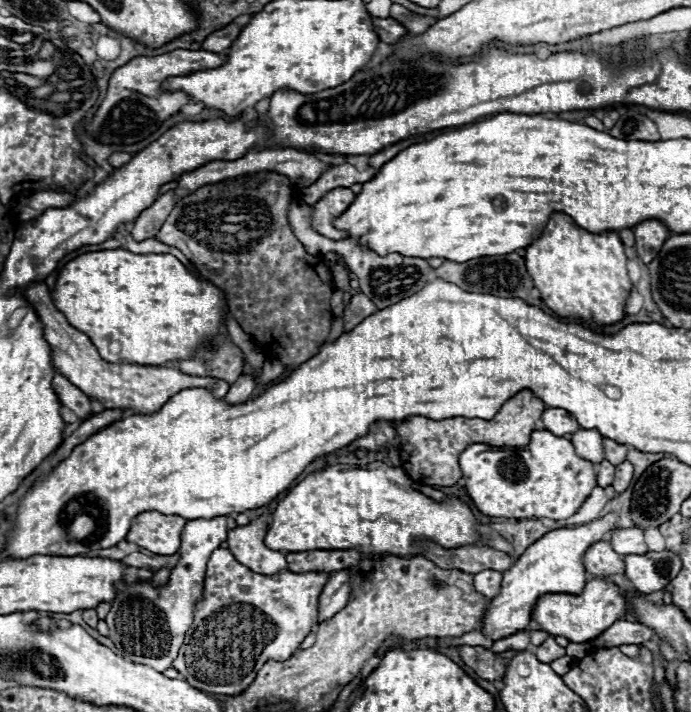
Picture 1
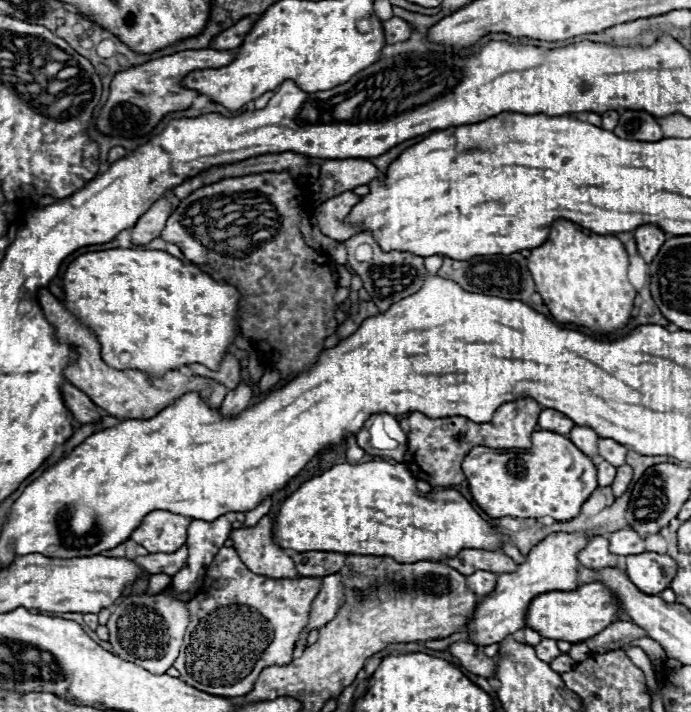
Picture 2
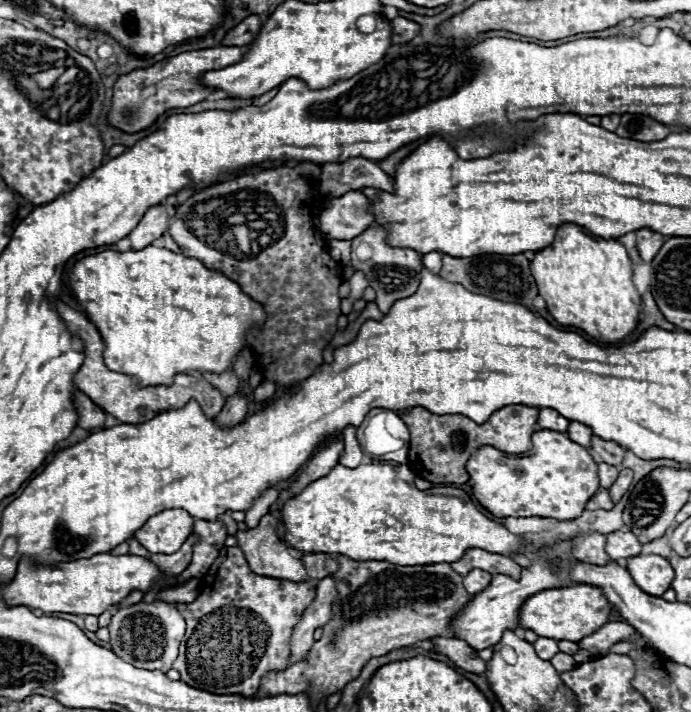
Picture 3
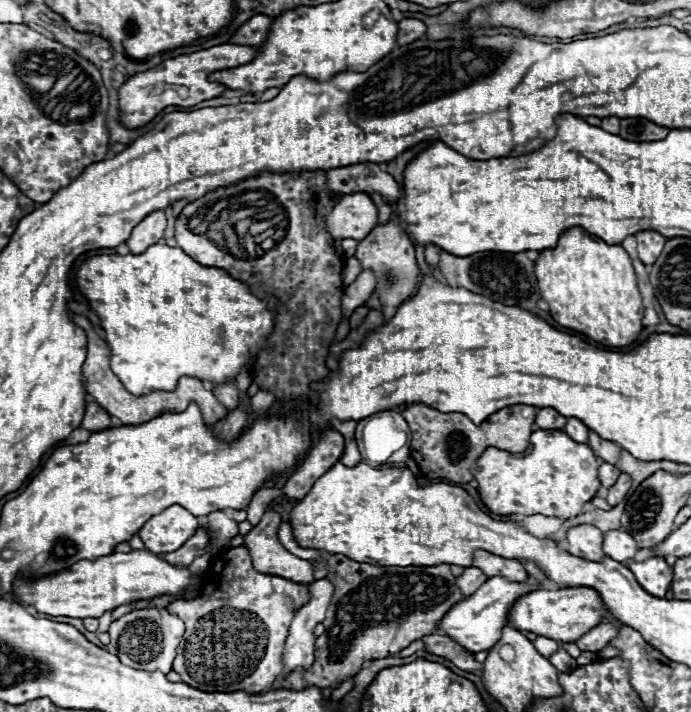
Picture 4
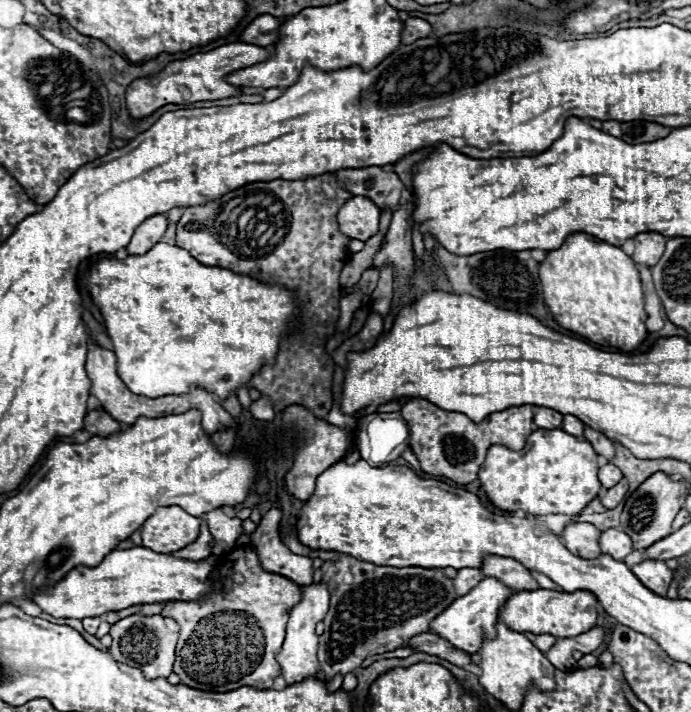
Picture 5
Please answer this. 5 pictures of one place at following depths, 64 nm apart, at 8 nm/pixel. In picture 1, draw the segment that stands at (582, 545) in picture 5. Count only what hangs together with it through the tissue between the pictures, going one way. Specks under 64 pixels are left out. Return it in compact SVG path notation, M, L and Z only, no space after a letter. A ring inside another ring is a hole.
M596 542L592 544L584 554L584 566L586 572L598 576L598 578L610 578L610 576L622 576L624 574L624 562L622 556L616 554L610 546L610 542Z

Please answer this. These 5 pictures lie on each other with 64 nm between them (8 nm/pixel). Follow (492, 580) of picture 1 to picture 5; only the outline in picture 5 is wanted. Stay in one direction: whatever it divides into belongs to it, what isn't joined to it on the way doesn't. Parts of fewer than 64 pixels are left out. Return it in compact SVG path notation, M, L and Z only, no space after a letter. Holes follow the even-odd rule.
M460 568L460 570L458 570L458 576L454 578L456 592L458 592L460 596L468 594L478 582L482 582L482 578L484 578L484 574L482 574L482 570L478 570L478 568Z

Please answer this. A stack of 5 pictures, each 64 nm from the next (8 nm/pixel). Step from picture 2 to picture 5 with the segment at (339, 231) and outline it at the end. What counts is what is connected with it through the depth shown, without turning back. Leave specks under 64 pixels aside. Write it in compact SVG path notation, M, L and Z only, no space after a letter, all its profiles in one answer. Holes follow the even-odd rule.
M354 196L342 204L338 210L338 230L348 238L366 242L378 232L380 208L366 196Z

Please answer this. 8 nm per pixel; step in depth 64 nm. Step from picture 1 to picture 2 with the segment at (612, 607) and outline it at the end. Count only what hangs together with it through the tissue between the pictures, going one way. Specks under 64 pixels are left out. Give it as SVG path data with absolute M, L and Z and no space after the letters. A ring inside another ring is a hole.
M592 582L584 584L578 590L570 592L544 592L536 596L530 602L528 614L526 614L526 624L528 628L540 632L544 638L554 638L554 640L568 640L572 644L584 642L586 638L592 638L594 634L602 632L606 626L610 626L620 612L618 600L602 586L602 582Z

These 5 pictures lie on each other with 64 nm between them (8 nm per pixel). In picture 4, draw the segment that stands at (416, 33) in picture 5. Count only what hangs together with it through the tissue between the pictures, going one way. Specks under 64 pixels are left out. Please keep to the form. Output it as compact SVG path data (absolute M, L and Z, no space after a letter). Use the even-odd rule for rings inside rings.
M402 18L398 22L398 44L410 44L414 40L418 40L422 34L426 34L426 24L420 20L412 20L412 18Z

